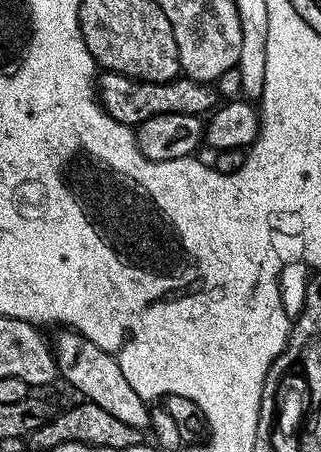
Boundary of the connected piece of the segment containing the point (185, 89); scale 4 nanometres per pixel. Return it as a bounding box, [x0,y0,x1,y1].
[95,70,219,128]

